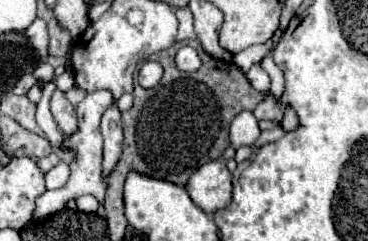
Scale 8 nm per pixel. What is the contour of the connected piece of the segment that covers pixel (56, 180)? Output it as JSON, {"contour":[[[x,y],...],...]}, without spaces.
{"contour":[[[59,163],[57,167],[53,167],[47,175],[45,175],[45,181],[47,181],[47,189],[59,189],[67,183],[69,179],[69,167],[67,163]]]}

